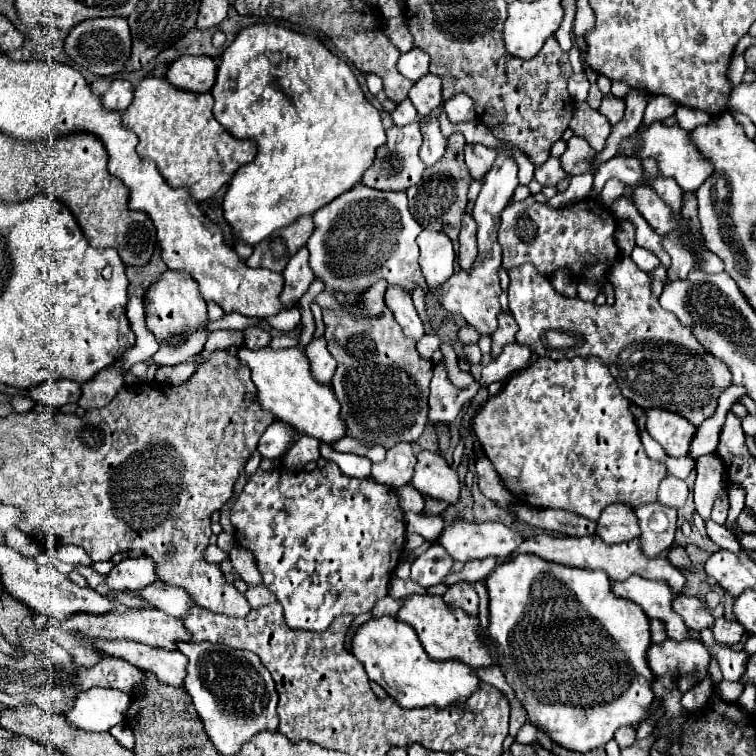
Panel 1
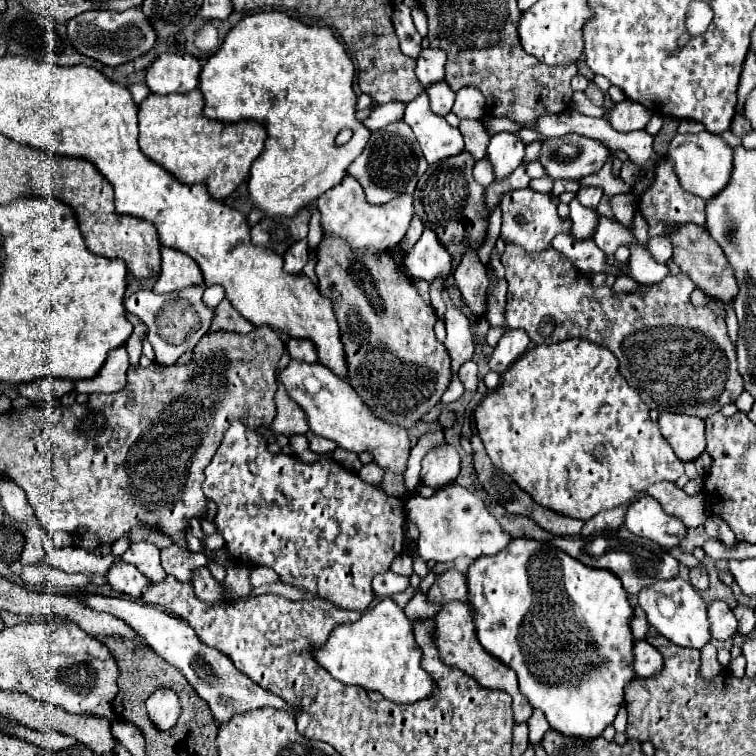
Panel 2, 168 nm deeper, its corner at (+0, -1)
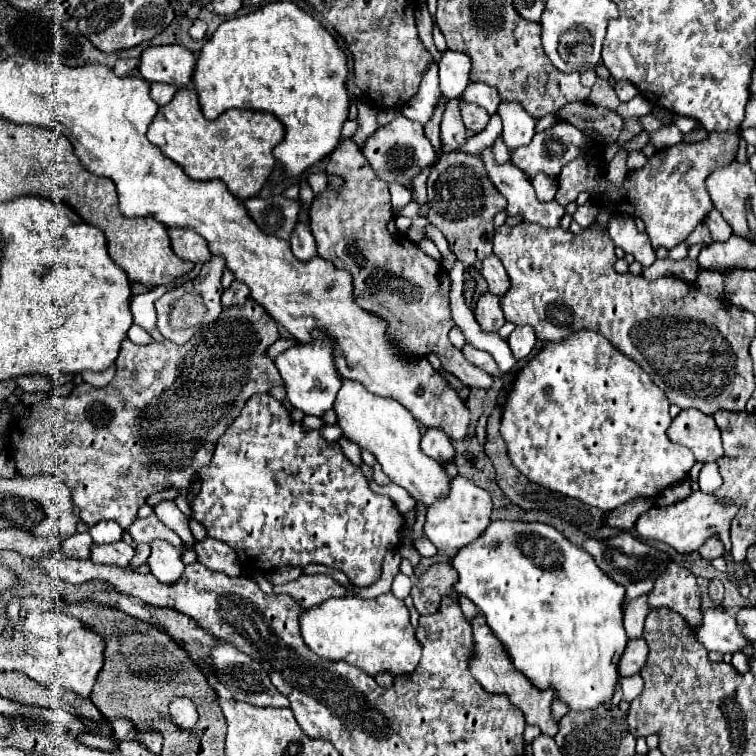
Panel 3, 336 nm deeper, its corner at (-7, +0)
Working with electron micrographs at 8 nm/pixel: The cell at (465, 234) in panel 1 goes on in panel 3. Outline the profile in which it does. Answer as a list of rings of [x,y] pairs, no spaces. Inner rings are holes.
[[[490,292],[480,296],[476,310],[474,310],[474,316],[476,316],[476,320],[484,332],[498,332],[506,322],[498,296],[494,296]]]

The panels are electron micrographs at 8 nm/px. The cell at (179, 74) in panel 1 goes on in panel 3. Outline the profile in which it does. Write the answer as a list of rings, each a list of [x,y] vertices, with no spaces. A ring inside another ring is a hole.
[[[148,46],[140,54],[138,70],[148,82],[188,86],[192,82],[194,62],[194,54],[184,46]]]

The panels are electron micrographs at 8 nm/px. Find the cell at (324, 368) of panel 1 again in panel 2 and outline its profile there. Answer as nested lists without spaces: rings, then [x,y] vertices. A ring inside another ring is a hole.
[[[289,339],[287,351],[293,359],[301,359],[305,363],[317,363],[317,353],[315,353],[315,343],[313,341],[303,341],[303,339]]]

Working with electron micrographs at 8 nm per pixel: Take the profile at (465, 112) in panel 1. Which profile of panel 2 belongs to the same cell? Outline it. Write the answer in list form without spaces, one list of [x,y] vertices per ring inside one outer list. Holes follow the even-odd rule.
[[[463,87],[457,91],[453,113],[459,119],[481,119],[485,113],[485,97],[475,87]]]

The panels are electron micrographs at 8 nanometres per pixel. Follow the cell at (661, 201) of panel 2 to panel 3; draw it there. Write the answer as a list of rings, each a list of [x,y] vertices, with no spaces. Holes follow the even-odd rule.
[[[710,132],[700,142],[680,142],[658,150],[652,158],[648,158],[644,168],[630,170],[622,182],[622,186],[614,186],[606,180],[604,170],[604,144],[590,140],[590,148],[578,160],[566,164],[558,176],[558,192],[556,202],[568,206],[576,202],[580,192],[588,192],[602,208],[608,212],[626,212],[634,220],[640,218],[646,224],[646,234],[654,250],[658,248],[674,248],[684,242],[688,234],[706,220],[708,212],[714,208],[710,194],[706,192],[706,176],[720,168],[722,164],[730,164],[736,160],[740,136],[738,132],[730,132],[730,136],[718,136],[718,132]]]

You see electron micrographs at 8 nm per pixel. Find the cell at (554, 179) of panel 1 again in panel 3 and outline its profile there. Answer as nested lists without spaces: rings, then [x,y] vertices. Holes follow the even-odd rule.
[[[501,136],[494,142],[494,158],[498,158],[496,162],[510,162],[510,150],[506,148]]]

